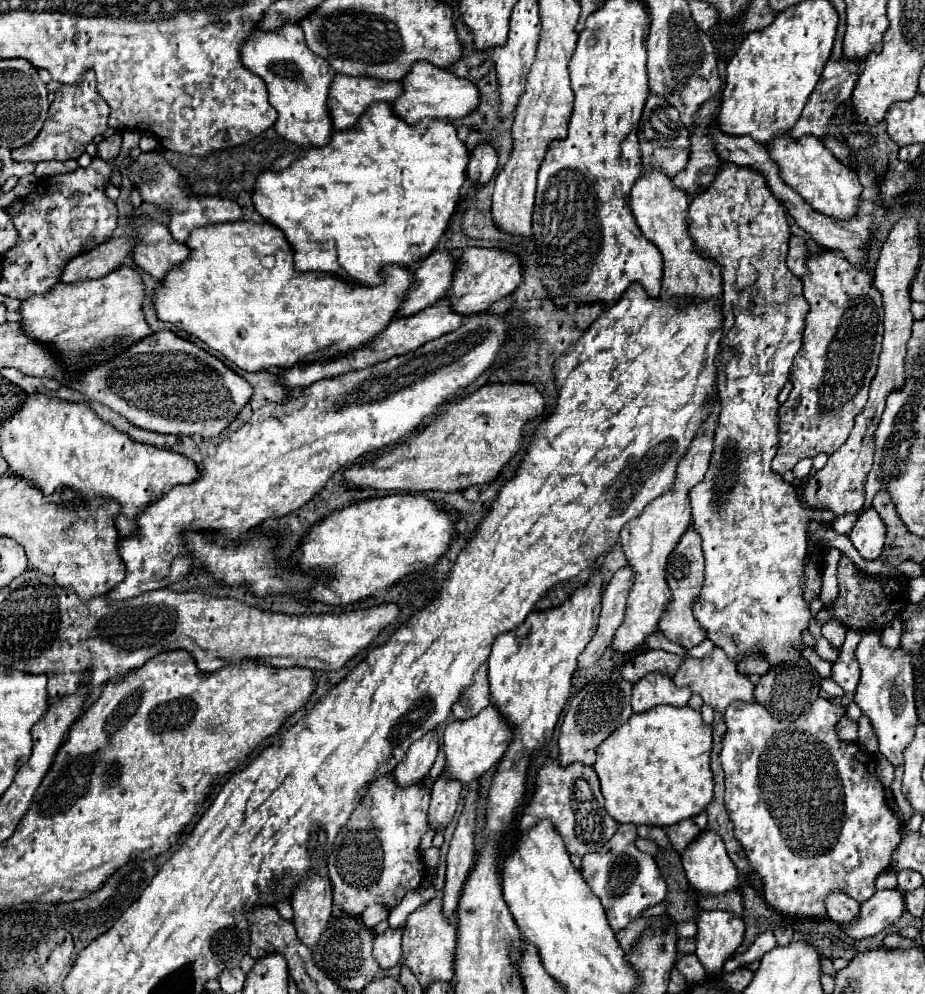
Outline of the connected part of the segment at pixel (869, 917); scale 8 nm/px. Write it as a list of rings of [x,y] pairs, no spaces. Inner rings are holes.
[[[900,889],[876,891],[866,903],[860,905],[860,917],[854,925],[842,927],[850,937],[872,937],[894,925],[904,913],[904,893]]]

